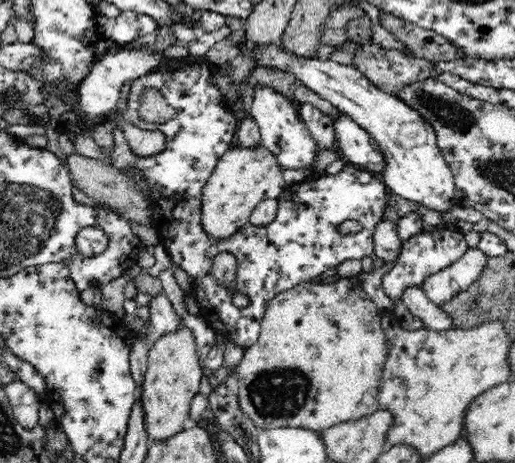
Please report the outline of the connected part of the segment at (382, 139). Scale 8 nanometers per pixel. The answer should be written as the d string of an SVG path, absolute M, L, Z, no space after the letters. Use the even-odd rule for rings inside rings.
M243 40L237 44L237 48L257 68L290 72L301 84L364 128L383 152L385 164L381 173L390 194L397 194L440 213L451 210L456 192L454 176L437 144L434 128L418 109L411 108L399 96L389 95L379 90L379 87L372 86L351 65L332 62L324 54L315 59L299 57L288 52L284 46L254 44Z

